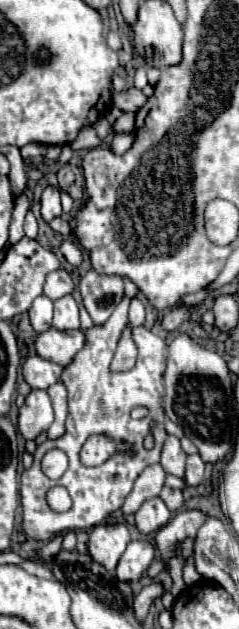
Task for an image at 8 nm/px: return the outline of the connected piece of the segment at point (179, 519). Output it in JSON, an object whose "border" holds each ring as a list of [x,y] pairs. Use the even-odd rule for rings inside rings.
{"border":[[[180,510],[160,532],[156,532],[156,548],[160,560],[168,564],[172,556],[186,558],[184,582],[198,584],[202,576],[192,568],[192,540],[196,538],[198,528],[208,520],[208,514],[202,510]]]}

